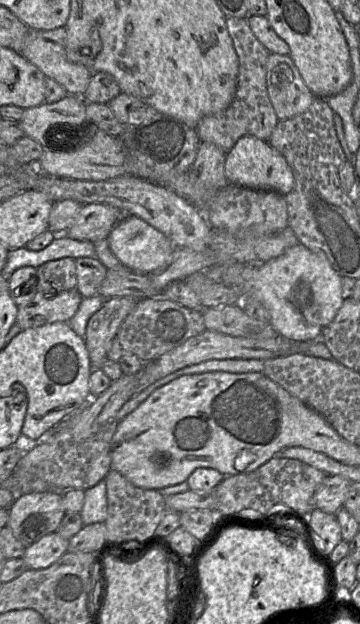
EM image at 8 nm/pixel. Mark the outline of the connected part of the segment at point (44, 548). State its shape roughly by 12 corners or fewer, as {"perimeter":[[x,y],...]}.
{"perimeter":[[54,532],[27,547],[29,569],[45,569],[60,559],[69,539]]}

